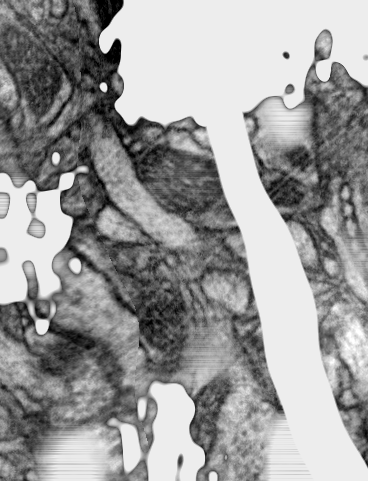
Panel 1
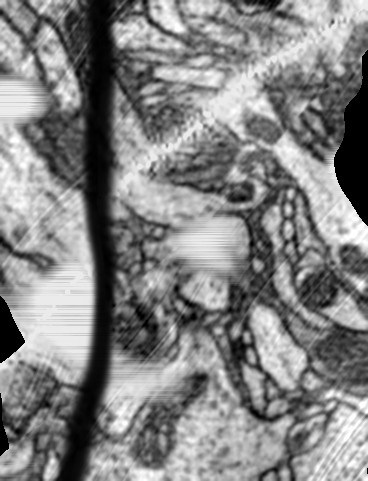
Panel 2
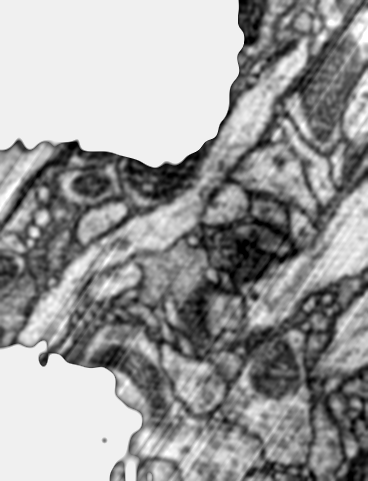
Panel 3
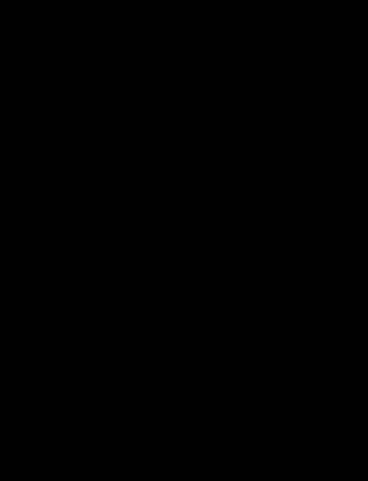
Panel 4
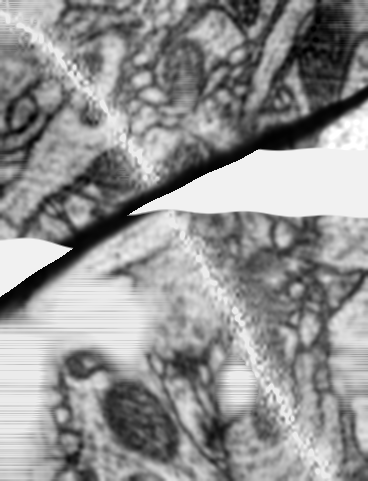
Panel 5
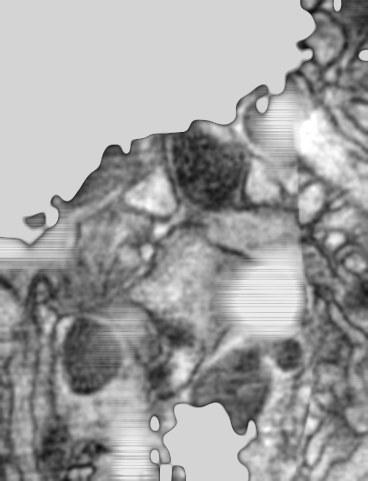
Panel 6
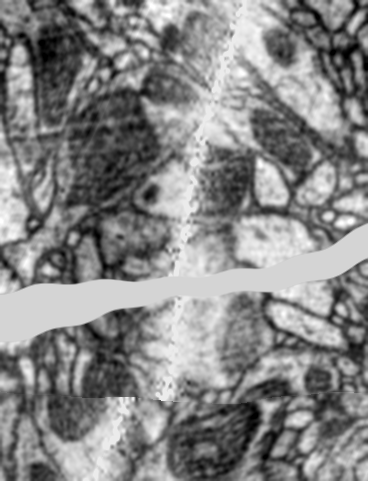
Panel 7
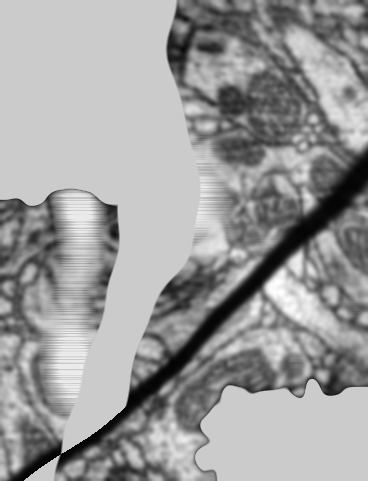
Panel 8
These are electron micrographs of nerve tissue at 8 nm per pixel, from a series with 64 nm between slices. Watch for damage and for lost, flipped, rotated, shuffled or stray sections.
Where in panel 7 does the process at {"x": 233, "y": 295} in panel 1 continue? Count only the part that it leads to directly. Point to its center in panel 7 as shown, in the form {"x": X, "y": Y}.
{"x": 319, "y": 332}

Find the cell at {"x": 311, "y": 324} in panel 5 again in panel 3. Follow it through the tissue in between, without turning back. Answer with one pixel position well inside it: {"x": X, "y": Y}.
{"x": 320, "y": 324}

